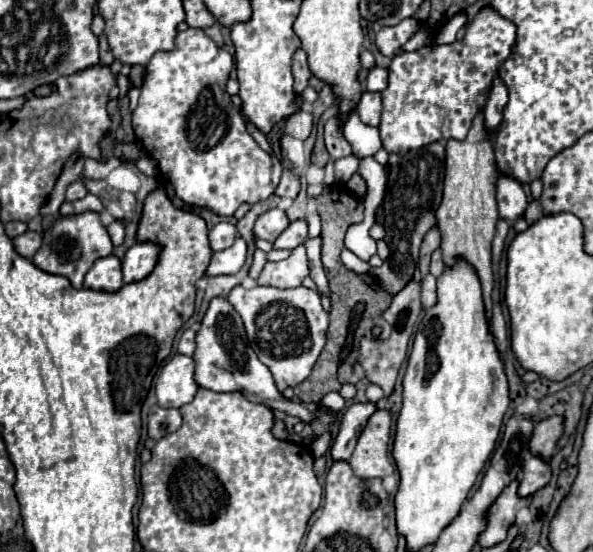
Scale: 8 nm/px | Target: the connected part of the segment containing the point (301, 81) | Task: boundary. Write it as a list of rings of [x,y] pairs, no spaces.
[[[297,50],[293,54],[293,78],[295,78],[295,84],[293,84],[293,94],[299,96],[305,88],[307,88],[307,82],[311,78],[311,72],[309,72],[309,66],[307,66],[307,54],[303,50]]]

